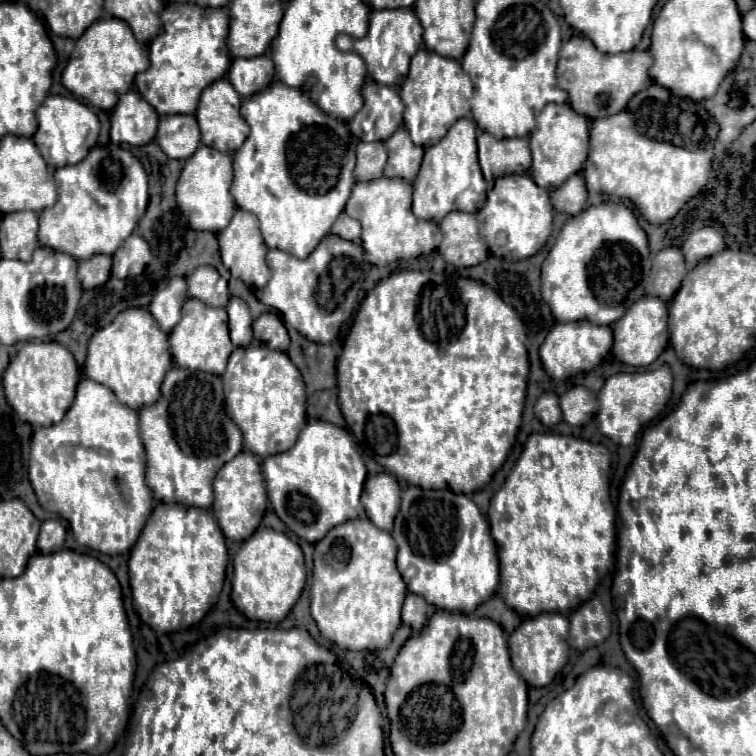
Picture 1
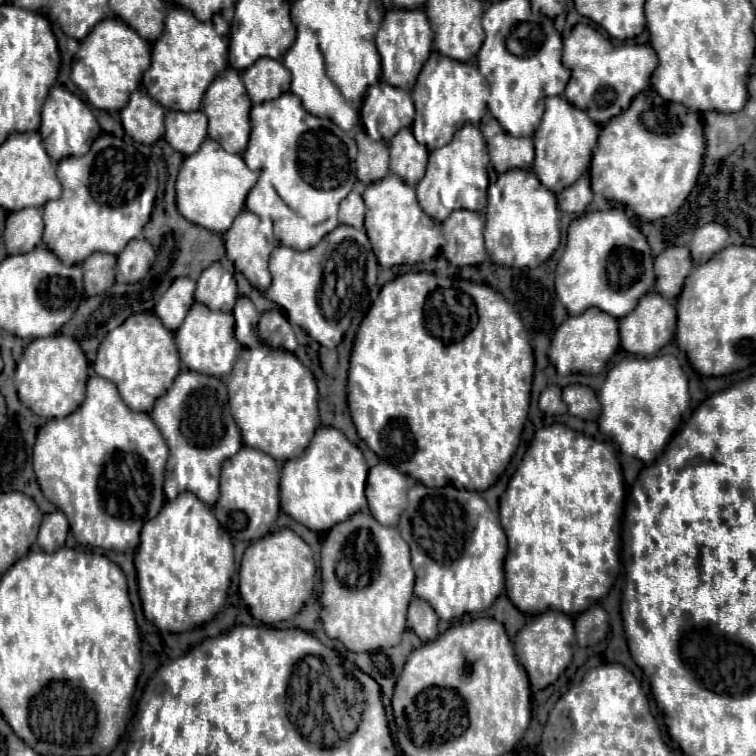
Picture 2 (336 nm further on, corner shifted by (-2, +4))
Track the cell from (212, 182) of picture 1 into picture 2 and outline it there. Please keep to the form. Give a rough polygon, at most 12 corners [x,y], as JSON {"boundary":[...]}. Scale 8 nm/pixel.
{"boundary":[[206,139],[176,179],[178,211],[226,233],[258,173]]}

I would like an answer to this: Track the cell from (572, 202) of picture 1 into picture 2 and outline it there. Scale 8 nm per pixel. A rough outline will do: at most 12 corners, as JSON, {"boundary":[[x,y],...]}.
{"boundary":[[588,175],[556,195],[558,209],[582,213],[592,201]]}

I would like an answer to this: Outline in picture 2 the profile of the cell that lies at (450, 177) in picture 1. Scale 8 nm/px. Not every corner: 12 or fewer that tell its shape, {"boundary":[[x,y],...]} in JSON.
{"boundary":[[460,127],[430,151],[416,185],[422,211],[484,211],[488,151],[480,129]]}

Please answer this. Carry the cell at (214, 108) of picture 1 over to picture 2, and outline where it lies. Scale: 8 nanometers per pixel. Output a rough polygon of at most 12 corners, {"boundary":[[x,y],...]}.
{"boundary":[[224,69],[206,89],[208,137],[242,153],[250,99],[240,73]]}

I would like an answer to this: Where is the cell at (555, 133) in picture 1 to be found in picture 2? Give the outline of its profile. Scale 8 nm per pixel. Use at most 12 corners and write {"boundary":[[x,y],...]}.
{"boundary":[[562,95],[534,133],[534,173],[554,193],[588,171],[600,125]]}

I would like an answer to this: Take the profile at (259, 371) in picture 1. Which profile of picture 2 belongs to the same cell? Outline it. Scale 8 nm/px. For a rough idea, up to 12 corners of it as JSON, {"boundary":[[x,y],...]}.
{"boundary":[[244,349],[226,385],[244,445],[278,461],[318,425],[312,371]]}

